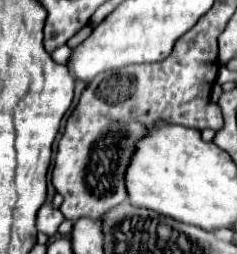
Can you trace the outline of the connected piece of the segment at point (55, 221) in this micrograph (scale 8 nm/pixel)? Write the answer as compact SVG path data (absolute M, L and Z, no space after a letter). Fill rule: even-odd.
M44 202L44 206L38 210L38 218L36 218L36 228L38 230L46 230L48 234L56 234L58 226L62 224L62 212L58 208L52 206L52 202Z

